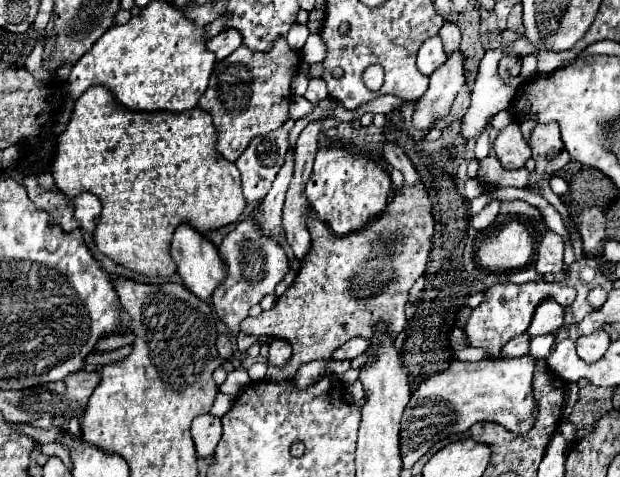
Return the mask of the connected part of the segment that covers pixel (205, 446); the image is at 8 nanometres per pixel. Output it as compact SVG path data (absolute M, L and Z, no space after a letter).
M202 414L200 418L192 420L192 440L198 458L208 458L216 450L220 436L222 436L220 418L212 414Z

